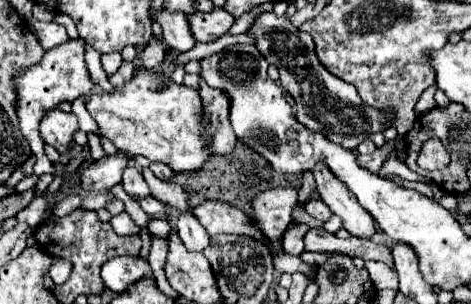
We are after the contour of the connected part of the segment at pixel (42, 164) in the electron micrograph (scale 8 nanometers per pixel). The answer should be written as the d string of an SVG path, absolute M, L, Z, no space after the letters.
M80 37L68 39L66 43L46 51L44 59L38 65L22 71L16 77L16 93L18 93L16 109L18 109L18 117L20 117L20 129L22 129L22 135L26 137L26 141L30 143L30 149L36 157L36 165L34 165L36 175L44 175L44 173L54 175L54 165L44 155L44 141L38 133L38 123L42 119L42 111L54 109L64 101L74 101L78 97L90 95L90 91L96 87L90 73L88 73L84 53L86 53L86 41L84 39L80 39Z

